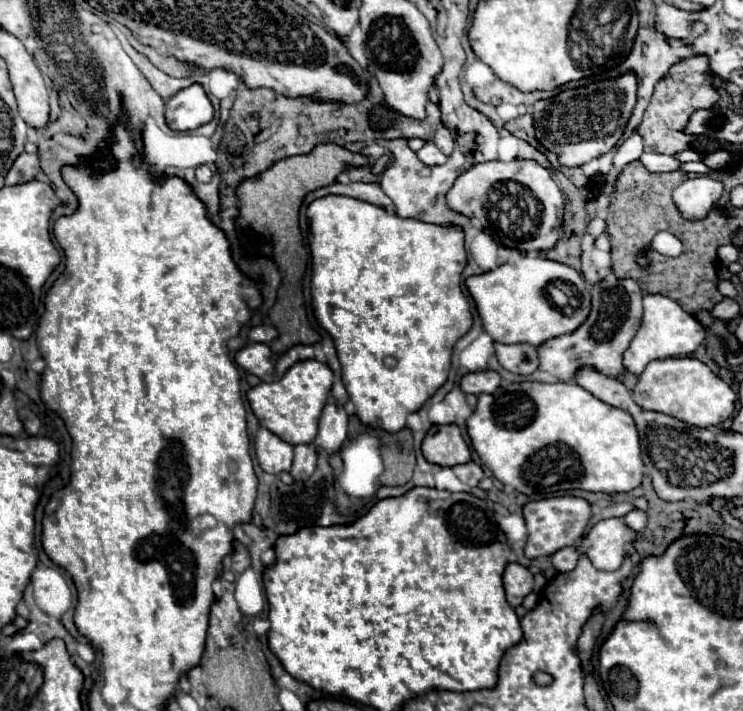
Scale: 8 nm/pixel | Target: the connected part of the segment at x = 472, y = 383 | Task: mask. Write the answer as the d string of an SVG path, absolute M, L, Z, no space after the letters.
M478 371L478 373L468 373L466 377L462 377L460 389L464 393L474 393L474 395L494 393L500 387L500 381L502 377L496 371Z

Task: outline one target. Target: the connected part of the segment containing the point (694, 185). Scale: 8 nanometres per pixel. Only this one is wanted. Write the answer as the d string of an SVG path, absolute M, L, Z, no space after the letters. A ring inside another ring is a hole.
M694 177L686 179L680 187L674 189L672 199L680 211L680 215L688 221L704 219L710 213L712 205L724 193L724 185L712 177Z

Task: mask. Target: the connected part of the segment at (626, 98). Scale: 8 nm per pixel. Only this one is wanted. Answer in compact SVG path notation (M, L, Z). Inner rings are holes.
M632 73L562 91L558 97L534 103L534 131L540 145L558 155L560 165L578 167L608 153L622 137L636 105L636 77Z

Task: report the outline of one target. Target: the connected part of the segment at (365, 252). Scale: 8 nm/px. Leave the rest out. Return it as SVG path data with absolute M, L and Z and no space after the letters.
M328 195L310 203L306 211L310 219L310 253L312 253L312 305L318 323L330 333L334 339L334 347L342 365L342 383L348 391L350 401L356 407L356 415L362 425L370 425L372 429L384 429L388 433L398 433L406 427L406 417L416 413L448 379L450 357L454 343L468 333L472 327L472 315L468 301L460 289L460 275L466 267L466 249L464 235L460 227L436 227L430 223L422 223L418 219L402 219L398 215L390 215L386 209L344 197L344 195Z

